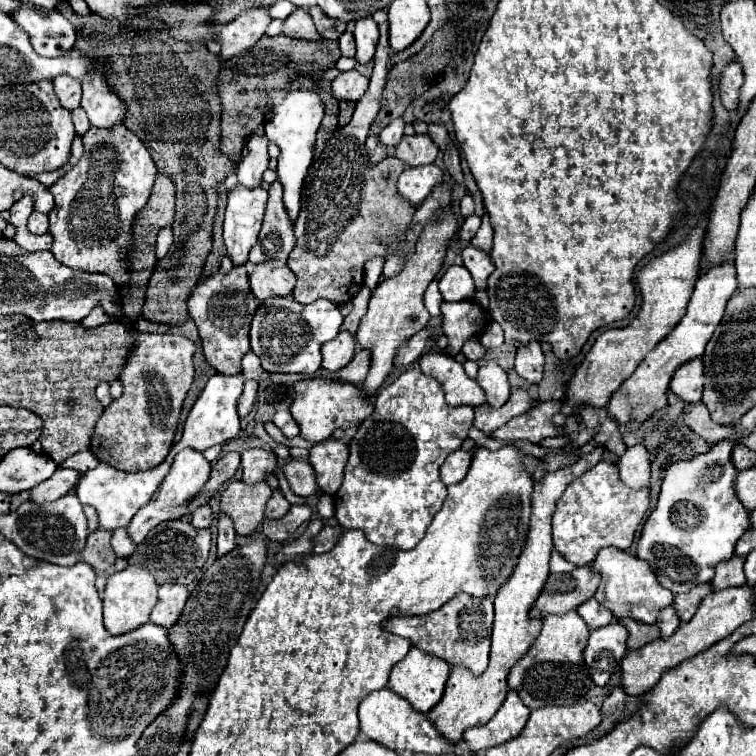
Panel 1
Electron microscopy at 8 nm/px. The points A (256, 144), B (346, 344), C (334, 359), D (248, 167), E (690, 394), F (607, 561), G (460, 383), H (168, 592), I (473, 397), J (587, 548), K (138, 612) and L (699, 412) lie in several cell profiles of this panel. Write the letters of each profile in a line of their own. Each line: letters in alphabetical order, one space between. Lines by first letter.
A D
B C
E
F
G I
H
J
K
L

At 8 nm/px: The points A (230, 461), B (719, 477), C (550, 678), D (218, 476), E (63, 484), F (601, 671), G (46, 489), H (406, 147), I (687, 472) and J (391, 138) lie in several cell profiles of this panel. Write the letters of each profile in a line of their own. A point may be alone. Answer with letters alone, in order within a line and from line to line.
A D
B I
C
E G
F
H
J

